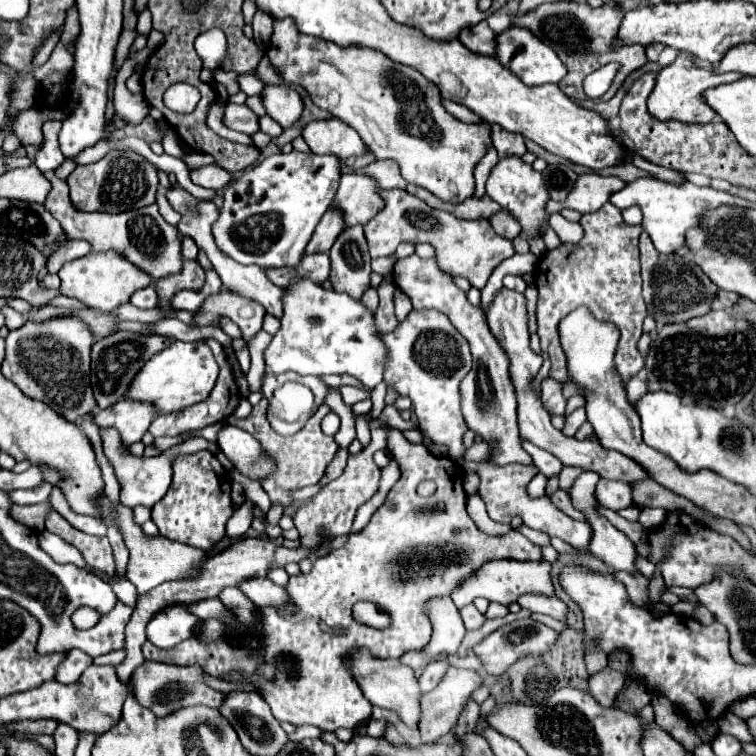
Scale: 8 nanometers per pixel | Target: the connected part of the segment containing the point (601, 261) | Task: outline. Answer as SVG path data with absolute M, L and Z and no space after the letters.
M610 203L602 205L594 213L586 213L580 219L584 237L578 243L562 243L556 249L546 251L536 269L534 283L538 289L536 319L538 319L538 337L542 349L550 353L550 375L554 381L568 381L566 353L560 345L558 323L576 307L584 305L598 321L610 321L620 329L620 341L614 357L614 367L626 385L642 367L644 359L640 357L636 343L642 335L642 321L646 319L646 305L640 295L640 261L638 261L638 237L642 225L628 225L622 219L622 211Z

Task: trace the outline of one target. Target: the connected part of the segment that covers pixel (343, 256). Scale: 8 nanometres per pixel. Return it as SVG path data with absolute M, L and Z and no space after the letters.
M354 225L344 229L338 239L334 241L332 249L330 249L330 261L332 261L332 269L330 269L330 281L332 287L336 291L346 291L348 295L360 299L360 295L364 293L364 289L370 285L370 253L368 253L368 241L364 237L364 227L362 225Z

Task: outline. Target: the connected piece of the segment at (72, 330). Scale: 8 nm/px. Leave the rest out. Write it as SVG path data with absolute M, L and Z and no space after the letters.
M54 317L44 323L24 323L6 337L6 357L2 373L26 397L38 399L74 423L94 411L96 401L90 387L90 351L94 337L78 317Z

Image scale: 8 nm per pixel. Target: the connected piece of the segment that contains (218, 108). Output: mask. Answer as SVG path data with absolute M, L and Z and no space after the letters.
M216 101L216 103L212 105L212 109L208 111L208 127L210 127L214 133L218 133L220 137L228 139L228 141L246 143L246 145L252 143L248 135L244 135L244 133L240 133L240 131L234 131L234 129L230 129L230 127L224 125L224 103L220 103L220 101Z

